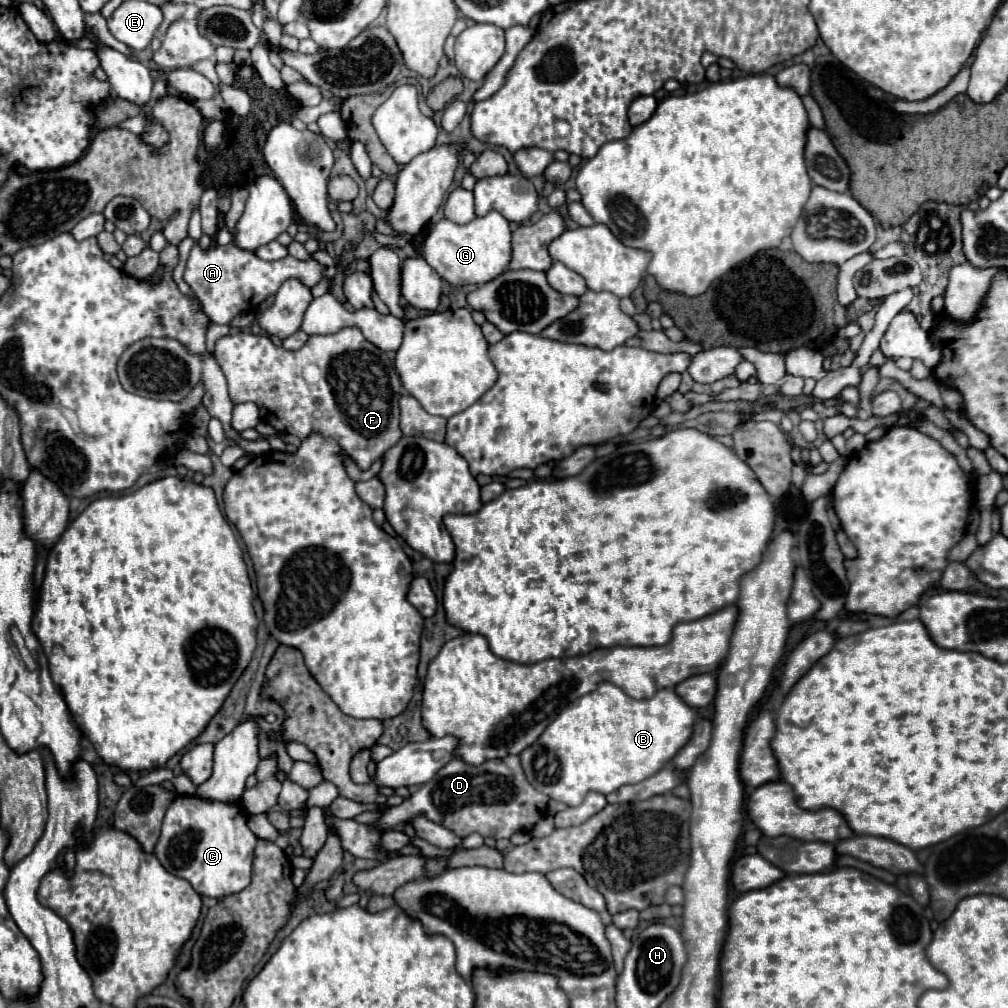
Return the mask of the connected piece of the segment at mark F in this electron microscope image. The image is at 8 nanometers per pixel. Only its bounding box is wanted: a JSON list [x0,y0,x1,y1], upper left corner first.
[215,328,401,470]

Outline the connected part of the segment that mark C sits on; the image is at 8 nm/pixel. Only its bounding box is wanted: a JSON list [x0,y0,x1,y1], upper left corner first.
[155,794,257,898]

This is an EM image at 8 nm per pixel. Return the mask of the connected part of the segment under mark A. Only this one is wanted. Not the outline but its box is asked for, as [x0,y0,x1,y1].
[185,244,325,324]

